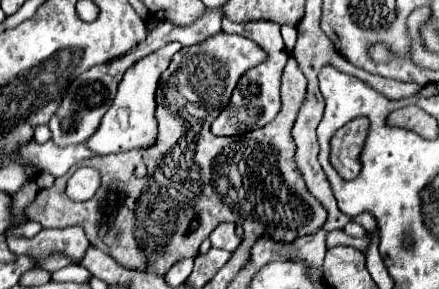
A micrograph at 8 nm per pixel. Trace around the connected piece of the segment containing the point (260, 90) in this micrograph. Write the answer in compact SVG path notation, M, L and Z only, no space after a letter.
M227 17L223 19L223 31L225 33L237 33L237 35L243 35L255 43L259 43L267 53L267 61L263 61L261 65L249 69L241 81L237 83L235 91L233 91L233 97L229 101L229 107L221 111L221 115L213 121L211 125L211 131L215 135L241 135L241 133L247 133L247 131L253 131L269 121L273 121L273 117L279 113L281 109L281 73L283 73L283 67L286 65L288 58L287 52L281 39L280 25L273 23L273 21L249 21L249 23L233 23L229 21Z

